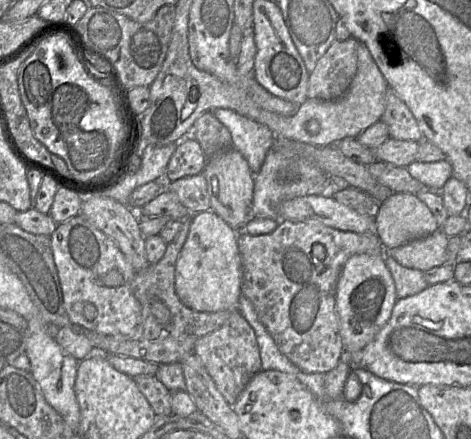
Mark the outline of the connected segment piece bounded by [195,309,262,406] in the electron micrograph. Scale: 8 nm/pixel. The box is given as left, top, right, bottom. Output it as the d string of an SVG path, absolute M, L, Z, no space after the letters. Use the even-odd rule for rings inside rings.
M238 309L231 312L220 328L196 341L195 354L202 361L218 391L231 406L235 404L251 378L262 370L255 332Z

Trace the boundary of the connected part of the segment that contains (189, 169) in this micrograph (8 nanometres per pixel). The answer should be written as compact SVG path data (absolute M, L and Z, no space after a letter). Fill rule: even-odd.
M187 136L177 143L170 158L166 168L167 182L202 173L207 160L199 142L194 137Z

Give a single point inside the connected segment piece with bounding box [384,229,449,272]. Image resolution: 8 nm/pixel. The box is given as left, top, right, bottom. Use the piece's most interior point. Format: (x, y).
(425, 253)

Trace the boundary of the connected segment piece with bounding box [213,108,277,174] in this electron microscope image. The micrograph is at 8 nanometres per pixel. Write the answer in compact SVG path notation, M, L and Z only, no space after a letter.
M218 108L215 117L229 130L232 147L247 160L253 174L256 174L276 140L276 135L266 125L242 116L234 110Z

